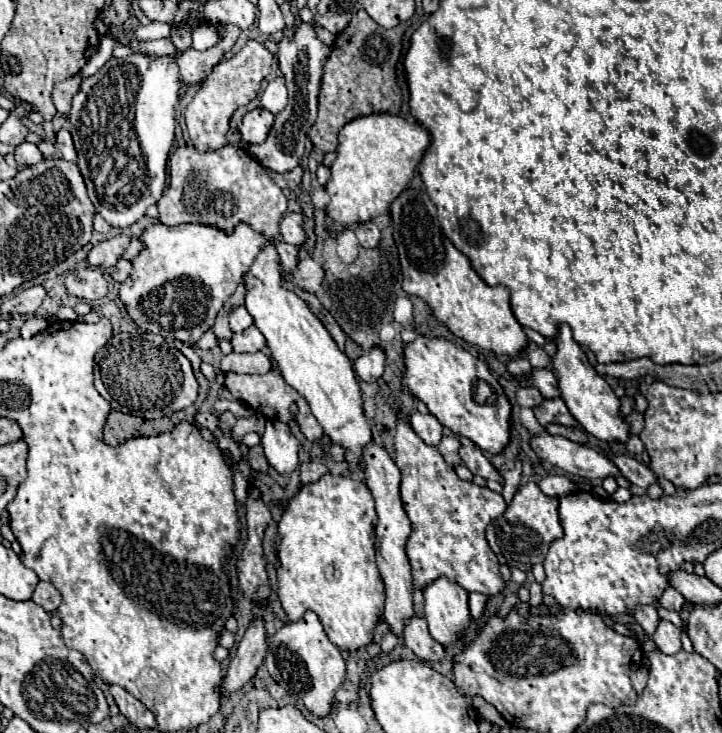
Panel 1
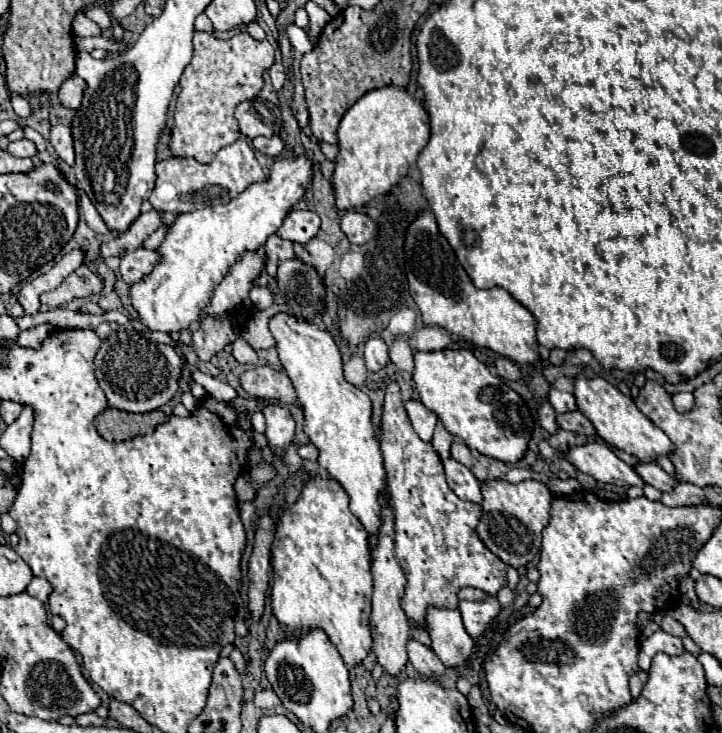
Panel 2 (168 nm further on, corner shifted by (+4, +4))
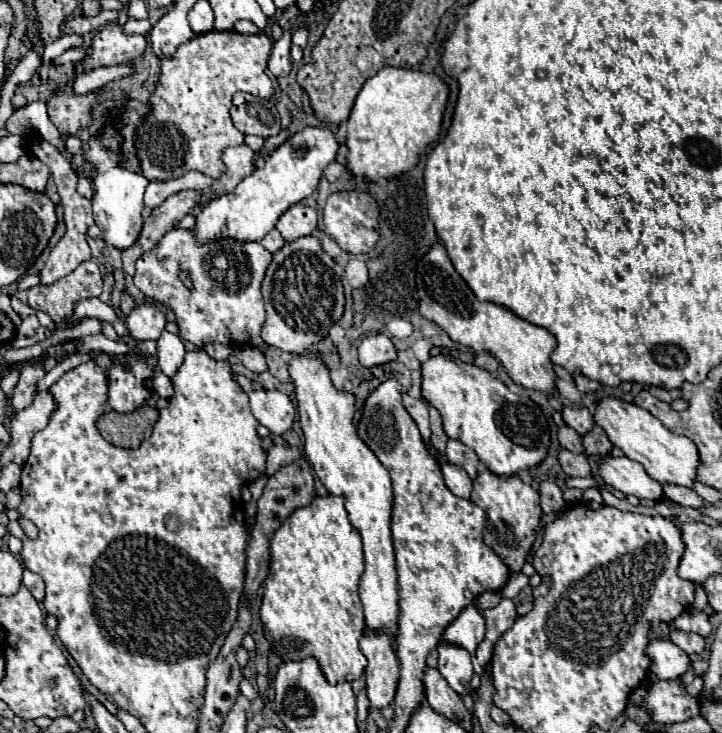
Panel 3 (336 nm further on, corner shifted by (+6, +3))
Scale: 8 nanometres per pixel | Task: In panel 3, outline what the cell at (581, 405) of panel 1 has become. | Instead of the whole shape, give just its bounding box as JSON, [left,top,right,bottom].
[595,397,699,489]

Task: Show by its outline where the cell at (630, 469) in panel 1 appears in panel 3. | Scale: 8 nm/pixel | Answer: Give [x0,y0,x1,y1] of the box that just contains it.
[663,485,705,509]

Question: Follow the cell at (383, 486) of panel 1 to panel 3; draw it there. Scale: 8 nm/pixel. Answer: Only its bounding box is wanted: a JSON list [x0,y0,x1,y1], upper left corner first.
[359,633,399,709]

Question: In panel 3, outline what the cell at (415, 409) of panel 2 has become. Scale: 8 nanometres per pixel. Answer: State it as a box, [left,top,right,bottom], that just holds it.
[403,393,431,443]

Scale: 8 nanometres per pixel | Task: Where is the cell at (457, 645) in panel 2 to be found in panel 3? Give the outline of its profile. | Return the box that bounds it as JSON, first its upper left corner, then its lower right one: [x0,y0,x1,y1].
[439,645,473,695]

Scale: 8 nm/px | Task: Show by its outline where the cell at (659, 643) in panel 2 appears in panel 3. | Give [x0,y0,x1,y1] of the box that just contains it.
[647,641,689,679]

